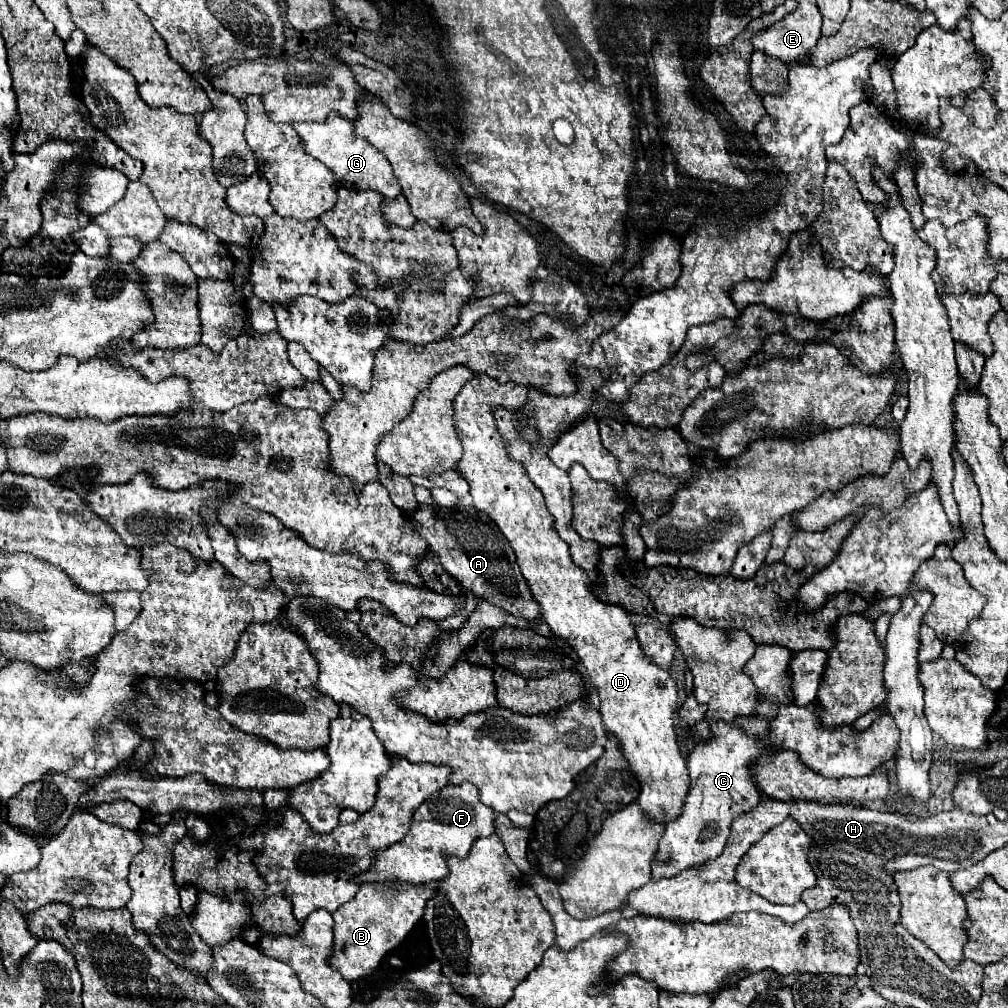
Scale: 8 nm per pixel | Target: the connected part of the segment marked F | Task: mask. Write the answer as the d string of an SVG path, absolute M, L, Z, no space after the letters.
M469 783L445 785L439 791L439 797L427 799L413 815L411 829L403 841L387 847L377 853L379 861L369 871L361 873L355 881L407 881L407 883L425 883L443 879L449 875L447 859L449 857L467 857L471 845L477 837L489 837L495 833L495 811L479 801L479 789Z

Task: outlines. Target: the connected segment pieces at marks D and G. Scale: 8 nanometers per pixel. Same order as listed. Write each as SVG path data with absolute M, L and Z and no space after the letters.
M475 375L475 379L463 385L453 405L455 431L463 445L459 473L471 485L475 507L495 521L515 549L517 565L541 605L543 621L555 637L567 641L579 655L589 685L601 699L599 713L603 723L607 731L619 737L623 755L641 783L637 797L641 811L651 821L667 825L681 815L681 805L689 791L685 759L673 729L677 685L667 671L643 653L625 609L595 599L587 573L573 563L569 545L555 531L553 515L545 507L543 493L529 481L521 461L513 461L507 455L493 411L505 407L519 413L527 399L527 387L499 383L487 375Z
M329 115L325 123L297 123L293 125L303 149L319 159L329 171L333 171L335 181L343 181L343 185L351 185L357 189L371 189L381 193L387 199L395 199L401 193L399 181L383 153L379 153L369 141L353 135L353 121L341 115Z

